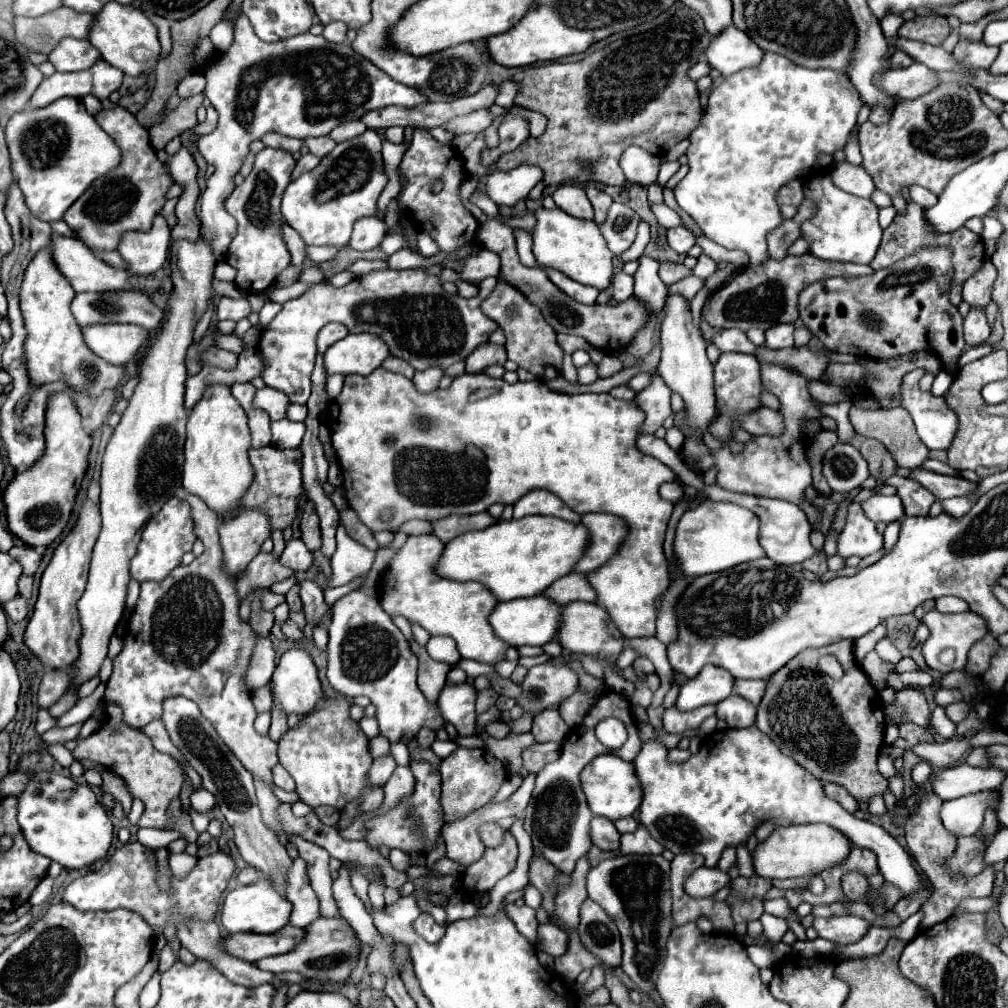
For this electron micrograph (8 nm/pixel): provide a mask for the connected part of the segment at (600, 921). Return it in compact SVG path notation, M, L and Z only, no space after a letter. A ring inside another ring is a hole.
M587 898L581 906L581 924L577 928L583 946L601 960L603 966L621 964L621 936L615 922L603 912L599 904Z

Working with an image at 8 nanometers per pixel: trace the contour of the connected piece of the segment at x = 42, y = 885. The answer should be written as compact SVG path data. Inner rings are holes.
M45 876L45 878L39 882L39 886L33 890L29 902L31 902L33 906L39 906L39 904L47 902L47 898L51 896L51 890L53 890L53 878L51 878L51 876Z

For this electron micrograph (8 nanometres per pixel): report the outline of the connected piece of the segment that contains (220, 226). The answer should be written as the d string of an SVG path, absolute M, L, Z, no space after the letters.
M239 14L237 22L235 22L233 44L229 46L227 52L219 54L219 60L215 60L215 64L211 64L205 70L205 78L207 78L205 96L219 112L219 122L211 134L199 136L195 140L195 144L199 144L199 152L203 154L203 158L215 166L215 172L207 178L207 190L201 196L199 220L201 220L203 240L211 244L211 250L215 252L217 262L223 260L223 254L227 252L227 248L237 232L237 222L235 222L235 218L231 218L231 214L227 214L225 200L227 200L227 196L231 196L231 192L235 188L233 176L239 172L241 162L247 156L249 144L253 140L259 140L267 132L279 132L279 134L301 138L301 140L305 140L309 136L327 136L339 124L359 120L369 110L379 110L379 108L393 106L393 104L411 108L411 106L427 102L427 98L421 92L417 92L411 86L391 80L383 70L375 68L375 64L371 60L359 56L347 44L331 44L323 36L315 36L309 32L291 36L291 38L279 40L279 42L263 42L255 34L255 30L245 14Z

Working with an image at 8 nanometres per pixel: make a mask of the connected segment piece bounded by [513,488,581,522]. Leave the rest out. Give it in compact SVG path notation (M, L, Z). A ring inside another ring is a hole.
M543 488L531 490L523 498L519 498L519 502L515 502L513 518L523 518L523 516L531 516L531 514L557 516L557 518L571 520L571 522L581 520L581 516L577 512L573 512L571 508L567 508L567 504L563 504L563 500L559 500L553 492L545 492Z

